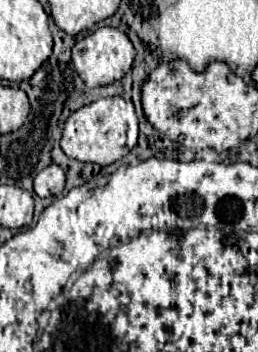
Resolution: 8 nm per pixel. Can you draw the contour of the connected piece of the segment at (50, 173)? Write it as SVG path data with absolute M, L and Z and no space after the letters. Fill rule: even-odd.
M50 165L34 177L34 193L38 197L56 197L62 193L64 181L64 171L58 165Z

